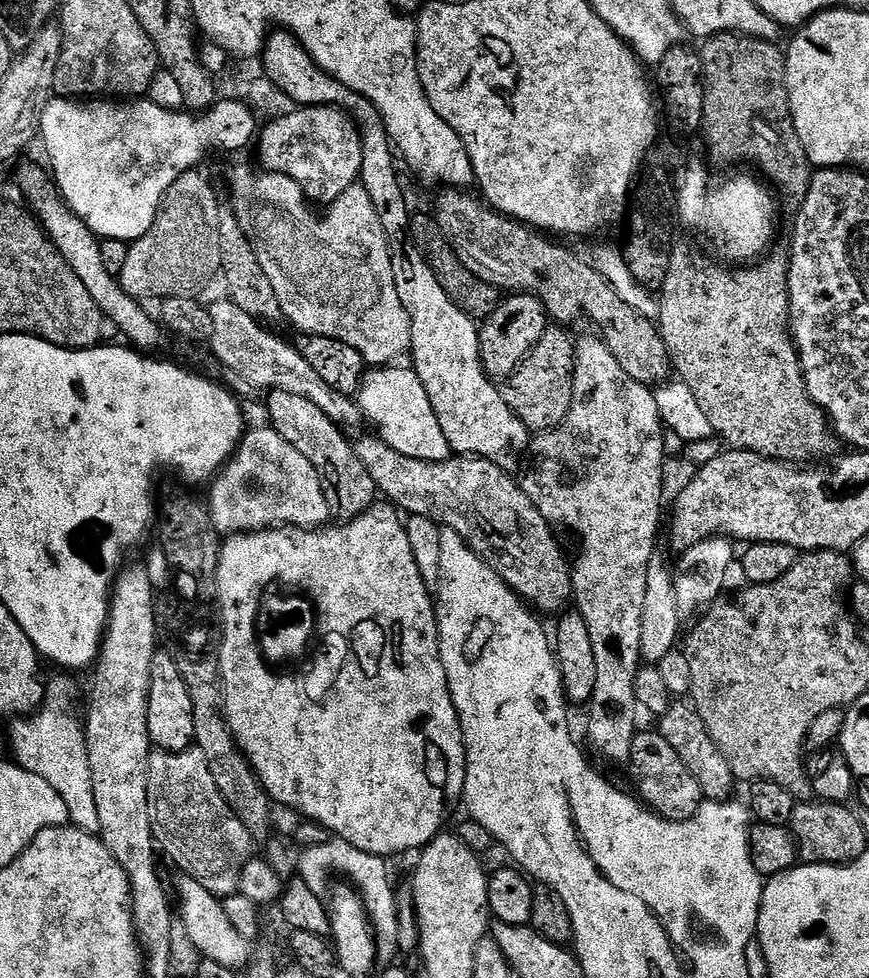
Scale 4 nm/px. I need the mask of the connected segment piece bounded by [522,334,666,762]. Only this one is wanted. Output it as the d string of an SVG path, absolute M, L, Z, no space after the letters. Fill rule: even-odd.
M599 335L584 336L581 340L575 341L576 345L576 369L574 370L574 382L572 383L572 405L568 411L568 417L560 423L557 428L551 428L548 432L539 433L531 441L530 452L536 455L536 465L532 468L532 473L525 480L522 480L524 493L538 506L538 510L548 520L549 524L564 528L569 528L574 535L580 539L580 557L574 560L570 571L572 573L572 594L574 597L575 611L580 613L580 617L586 622L586 630L590 630L590 642L594 642L594 694L586 705L588 711L588 740L592 743L592 748L604 760L624 760L631 761L632 758L632 739L636 737L638 725L636 725L636 712L638 705L636 702L636 691L634 682L636 674L642 667L642 657L640 655L640 643L642 642L642 602L646 602L646 570L648 563L652 561L656 549L656 534L660 526L660 499L664 496L664 434L666 427L660 420L658 405L655 402L654 391L649 385L634 382L622 366L618 366L618 358L610 354L610 350L600 339Z

